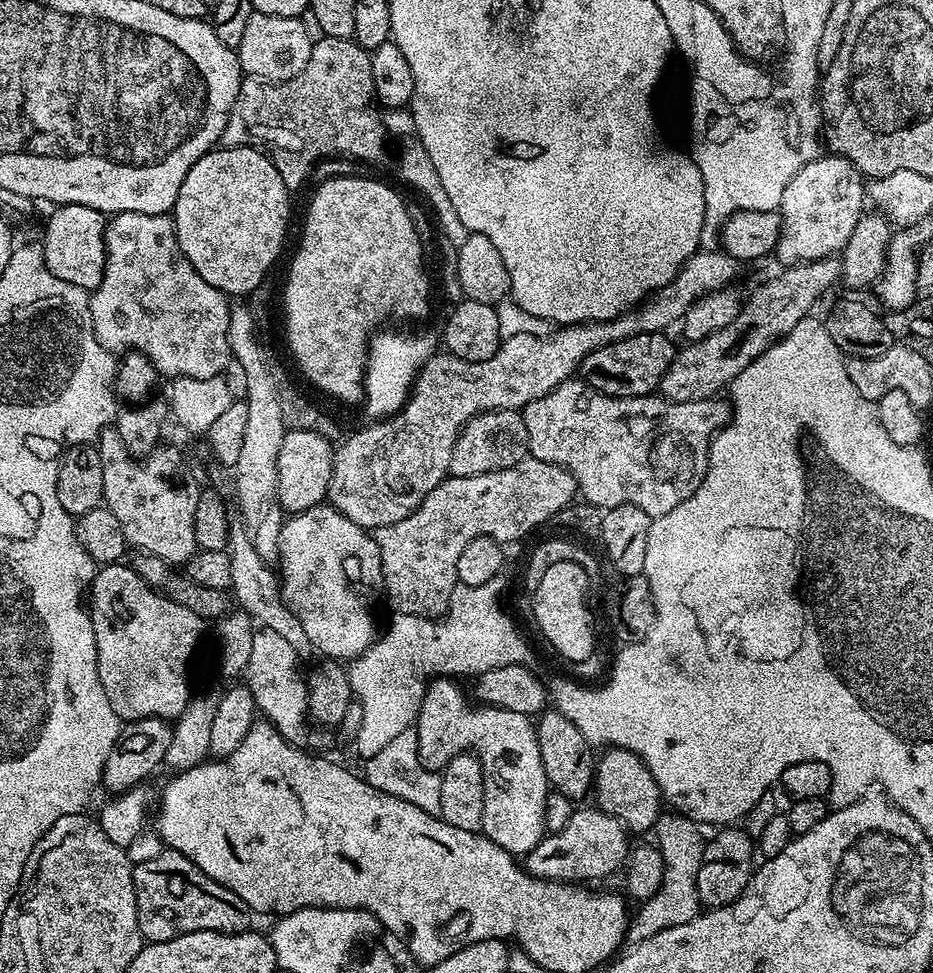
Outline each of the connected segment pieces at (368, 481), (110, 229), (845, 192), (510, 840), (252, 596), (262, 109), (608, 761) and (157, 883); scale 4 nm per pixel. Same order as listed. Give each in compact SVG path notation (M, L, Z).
M698 250L680 267L678 274L674 274L674 278L666 282L666 286L662 286L648 299L640 301L636 307L628 309L620 316L609 320L592 320L589 324L570 324L542 336L534 334L505 336L501 339L500 349L496 351L494 358L486 358L486 362L466 362L451 354L437 354L430 357L420 370L411 388L411 395L399 412L387 419L377 419L369 423L369 428L354 433L350 438L348 436L335 449L327 503L338 509L346 518L350 518L350 522L365 530L385 528L394 522L402 522L402 518L418 510L418 506L427 498L430 490L434 490L449 475L448 467L454 454L456 440L465 424L473 420L478 413L491 412L497 408L522 410L530 402L550 394L550 390L558 387L563 380L573 379L586 354L594 354L594 350L610 342L622 342L622 338L634 338L634 334L664 332L671 324L679 325L686 310L690 310L690 306L694 306L698 298L727 289L731 285L728 283L739 274L740 268L742 268L741 261L723 250Z
M117 212L107 221L104 230L104 245L106 246L106 254L108 257L106 258L106 266L102 274L102 282L94 289L88 298L94 334L98 338L98 342L101 346L104 347L107 352L113 354L123 354L130 351L141 352L143 356L150 358L150 362L156 367L156 371L164 378L174 376L214 378L215 376L221 375L229 360L232 359L232 347L230 346L230 338L228 337L232 304L225 292L218 290L214 286L210 286L210 282L206 282L206 278L202 278L202 274L198 274L198 270L194 270L194 266L190 266L186 254L182 254L182 250L178 246L175 219L168 214Z
M822 154L814 162L802 166L798 174L788 178L786 194L779 206L780 241L774 256L784 266L805 264L823 256L843 253L854 226L858 226L866 208L866 180L846 158L835 154Z
M436 678L431 681L425 687L424 690L424 697L422 698L422 702L420 703L420 709L418 710L418 714L416 715L416 722L415 722L415 730L416 730L416 737L418 738L418 754L420 755L420 760L422 763L425 764L426 767L433 769L433 770L442 770L445 766L448 765L450 762L450 758L454 758L458 754L462 754L463 752L471 752L473 756L477 756L480 760L480 765L482 766L482 774L484 775L484 817L482 818L482 829L487 835L493 837L496 841L498 846L502 846L502 850L506 850L507 852L511 852L513 856L517 858L523 858L528 855L530 850L534 850L534 846L538 846L538 842L543 838L546 834L544 831L544 811L546 810L546 798L548 797L548 793L550 791L550 785L548 783L548 779L546 778L546 770L542 770L542 754L538 754L538 738L536 737L536 726L535 723L529 717L523 716L522 714L514 714L514 710L502 710L501 708L490 708L487 706L475 706L476 708L472 708L473 701L470 699L468 701L468 696L466 693L463 692L462 689L459 688L457 681L452 678Z
M236 526L229 531L226 551L229 556L230 578L232 579L230 592L235 603L236 600L240 603L237 604L239 611L246 613L249 621L255 622L259 627L274 630L275 633L286 638L300 662L306 662L311 656L314 656L310 637L302 627L302 622L298 622L298 618L294 618L292 609L284 602L282 585L273 565L264 560L262 554L258 554L258 550L254 550L250 538L246 538L243 527Z
M321 35L313 43L310 62L302 74L279 82L241 79L220 144L258 150L274 162L289 193L296 194L312 167L327 156L349 156L368 164L380 164L390 156L390 137L374 103L373 90L370 53L353 39Z
M612 746L601 752L604 753L601 756L599 753L598 759L595 761L595 807L622 821L629 833L636 834L636 832L644 831L647 833L652 830L662 813L660 787L654 774L650 774L650 770L638 754L634 754L626 748Z
M163 850L157 856L149 860L137 863L132 869L132 881L134 882L134 898L138 910L138 926L145 941L155 942L157 940L173 940L182 934L191 932L224 932L233 936L236 932L249 931L248 916L250 909L247 904L238 898L226 886L214 882L202 869L190 858L186 858L178 850Z

